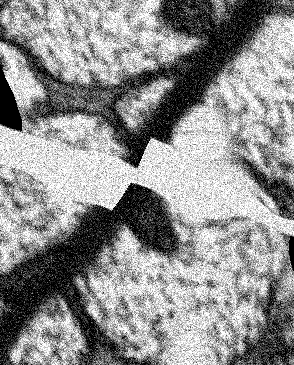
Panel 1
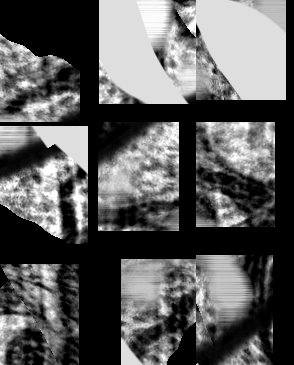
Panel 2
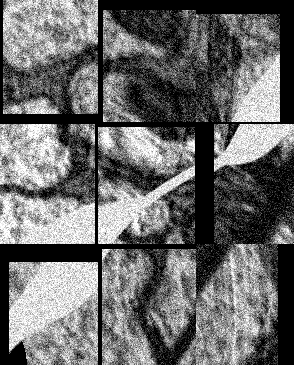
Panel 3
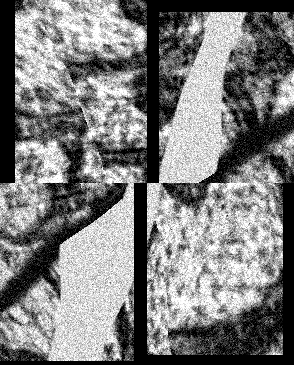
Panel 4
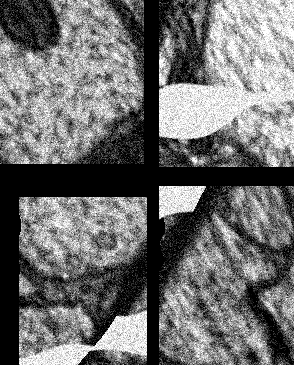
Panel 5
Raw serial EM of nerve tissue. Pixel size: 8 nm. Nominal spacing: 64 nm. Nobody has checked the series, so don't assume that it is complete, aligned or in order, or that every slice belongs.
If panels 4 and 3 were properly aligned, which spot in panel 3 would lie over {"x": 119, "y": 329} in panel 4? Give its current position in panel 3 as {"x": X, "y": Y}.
{"x": 157, "y": 352}

